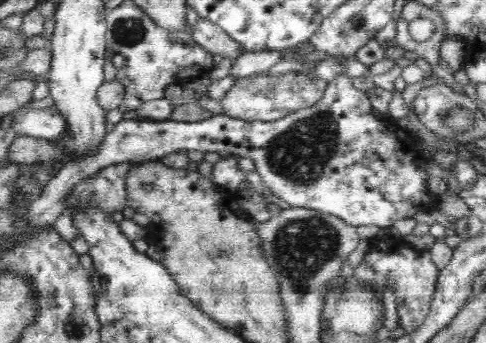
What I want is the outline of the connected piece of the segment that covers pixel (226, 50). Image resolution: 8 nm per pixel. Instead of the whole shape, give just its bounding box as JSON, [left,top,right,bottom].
[191,18,241,61]

